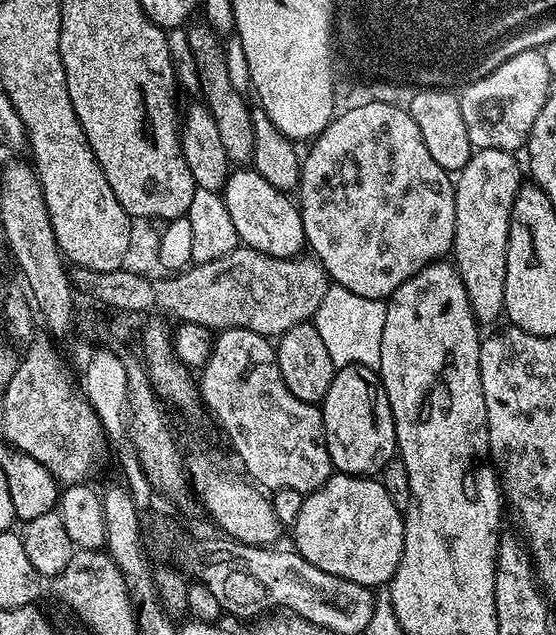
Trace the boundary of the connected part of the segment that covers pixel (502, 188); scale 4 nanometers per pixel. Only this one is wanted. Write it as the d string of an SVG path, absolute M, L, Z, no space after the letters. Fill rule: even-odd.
M478 149L473 158L455 177L455 239L451 250L451 260L461 274L467 287L467 299L473 308L478 322L493 321L505 312L505 280L507 279L507 243L509 242L509 224L511 207L515 195L523 184L523 169L517 166L516 156L501 149Z

